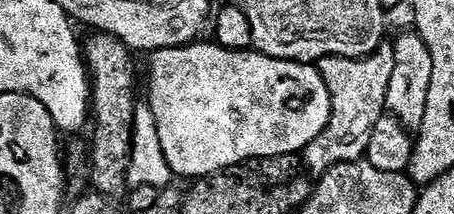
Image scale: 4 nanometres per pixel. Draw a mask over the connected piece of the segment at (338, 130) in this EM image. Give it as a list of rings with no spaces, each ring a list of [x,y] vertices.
[[[382,45],[372,55],[351,59],[328,55],[319,60],[320,76],[332,94],[332,116],[324,132],[302,152],[302,162],[313,176],[319,177],[340,163],[358,163],[367,156],[372,131],[386,113],[390,77],[394,74],[394,46]]]

